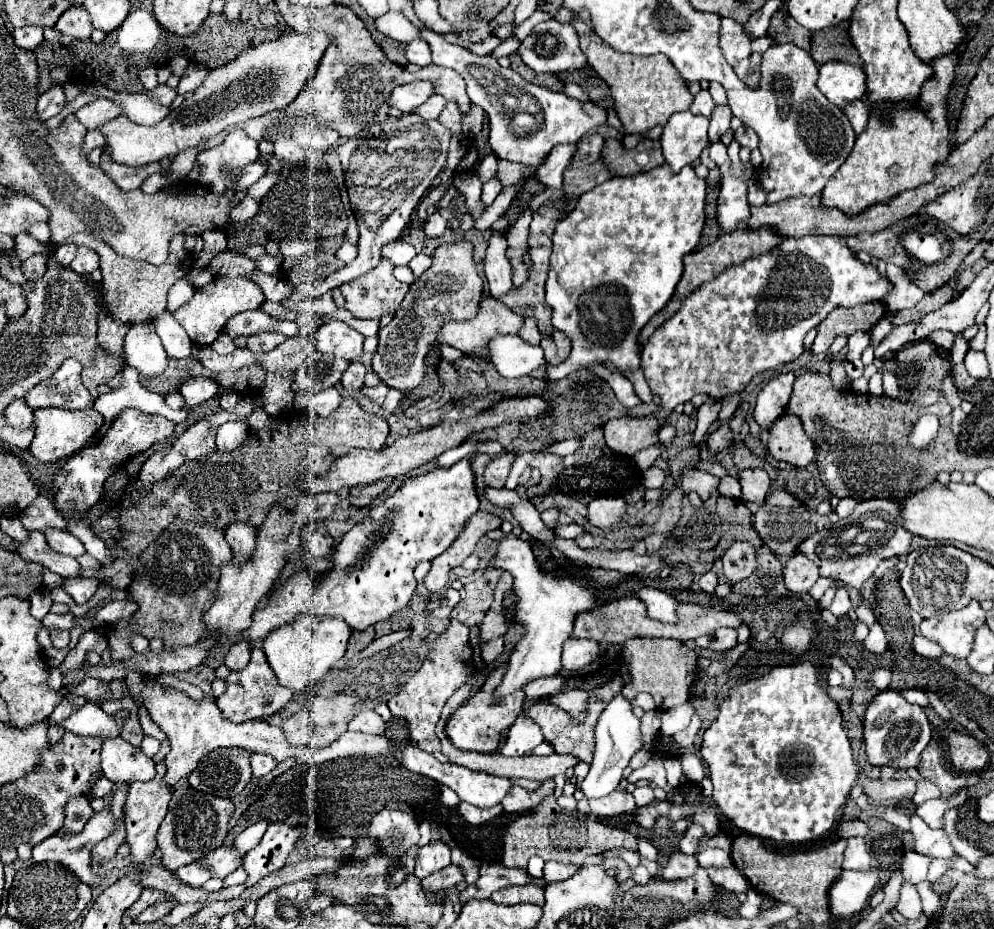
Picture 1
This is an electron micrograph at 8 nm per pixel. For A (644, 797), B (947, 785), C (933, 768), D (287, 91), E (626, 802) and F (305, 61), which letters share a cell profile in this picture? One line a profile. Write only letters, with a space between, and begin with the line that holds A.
A
B C
D F
E

